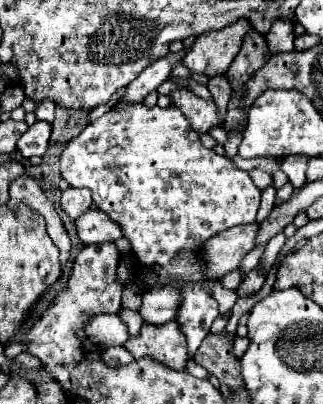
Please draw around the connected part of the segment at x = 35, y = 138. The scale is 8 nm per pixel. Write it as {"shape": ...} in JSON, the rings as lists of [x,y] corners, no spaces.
{"shape":[[[36,122],[32,124],[18,140],[18,152],[24,158],[32,158],[32,156],[44,156],[46,148],[48,148],[48,140],[50,140],[50,132],[52,126],[46,122]]]}

